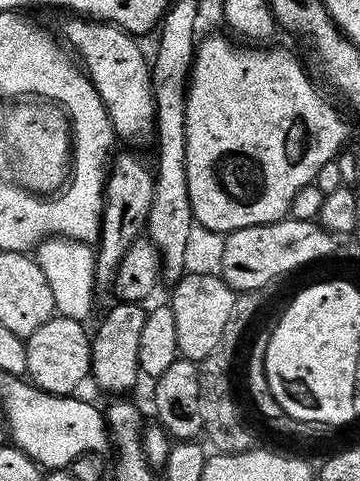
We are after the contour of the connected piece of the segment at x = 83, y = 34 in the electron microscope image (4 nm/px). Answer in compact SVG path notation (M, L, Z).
M71 18L63 32L66 43L76 52L78 61L92 81L118 139L143 140L155 130L155 99L151 86L151 66L134 35L105 22Z

